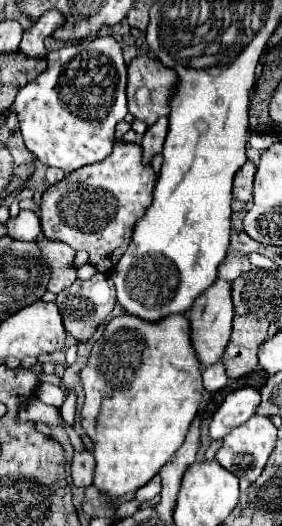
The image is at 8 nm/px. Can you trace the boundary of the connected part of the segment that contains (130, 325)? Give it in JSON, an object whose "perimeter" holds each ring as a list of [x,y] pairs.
{"perimeter":[[[121,314],[107,322],[101,338],[93,344],[87,366],[81,370],[81,382],[85,388],[81,426],[93,440],[93,454],[97,460],[93,484],[103,490],[107,498],[139,490],[183,444],[203,400],[201,372],[199,358],[191,344],[191,324],[187,316],[171,316],[165,318],[165,322],[143,322],[133,314]]]}

